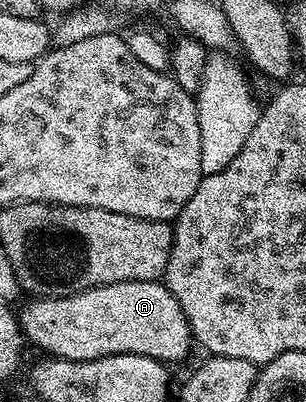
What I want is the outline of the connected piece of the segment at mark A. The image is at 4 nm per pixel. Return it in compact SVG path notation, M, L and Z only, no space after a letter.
M161 280L156 281L117 281L111 285L97 285L95 289L89 289L83 293L77 293L71 297L40 297L37 299L27 300L27 305L23 307L22 313L20 309L20 324L22 326L22 335L27 342L30 341L38 349L43 349L43 354L49 355L54 359L64 361L91 361L97 357L107 357L108 355L124 355L131 353L132 355L148 355L152 359L163 363L171 363L170 361L182 361L190 353L190 345L192 346L192 334L190 332L190 324L184 315L184 311L180 307L180 303L176 303L176 299L171 295L170 290L166 288Z

